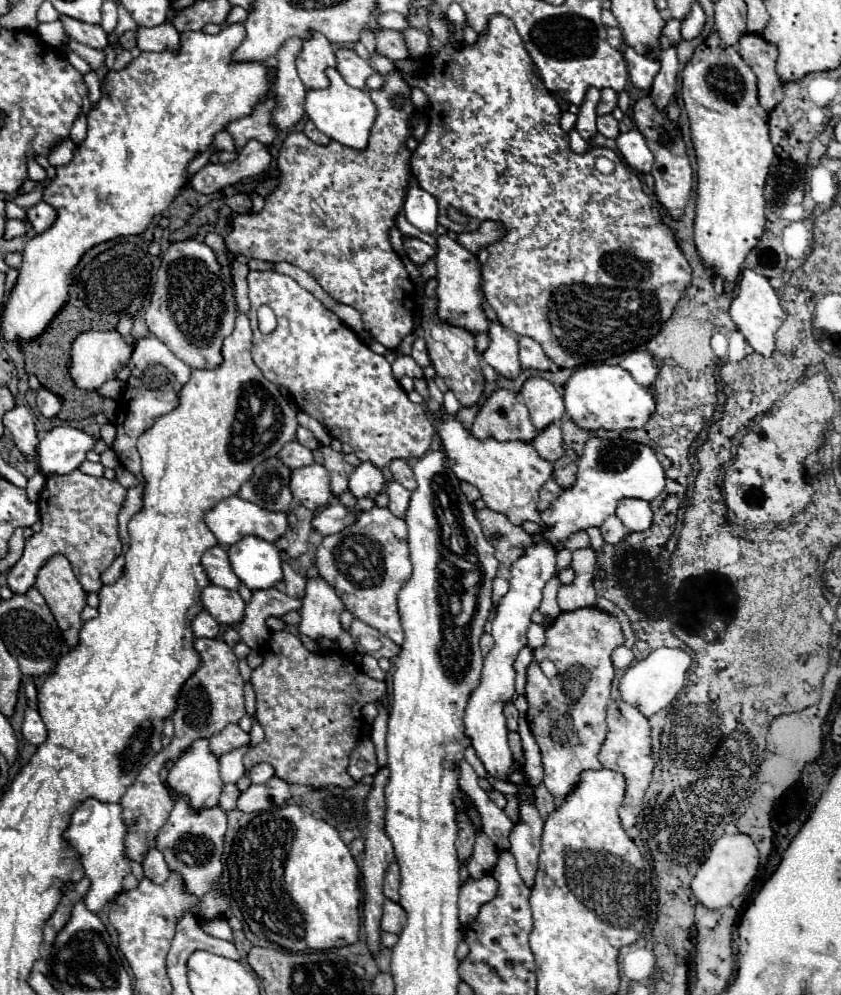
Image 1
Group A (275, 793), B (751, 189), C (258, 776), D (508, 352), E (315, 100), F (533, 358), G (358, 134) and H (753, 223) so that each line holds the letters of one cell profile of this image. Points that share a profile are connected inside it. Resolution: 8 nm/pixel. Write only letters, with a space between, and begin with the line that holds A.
A
B H
C
D
E G
F

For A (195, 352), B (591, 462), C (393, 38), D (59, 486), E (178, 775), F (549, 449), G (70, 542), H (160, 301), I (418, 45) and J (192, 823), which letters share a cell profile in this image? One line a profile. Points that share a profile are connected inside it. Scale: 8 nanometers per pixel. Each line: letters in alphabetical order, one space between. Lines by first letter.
A H
B
C
D G
E
F
I
J

